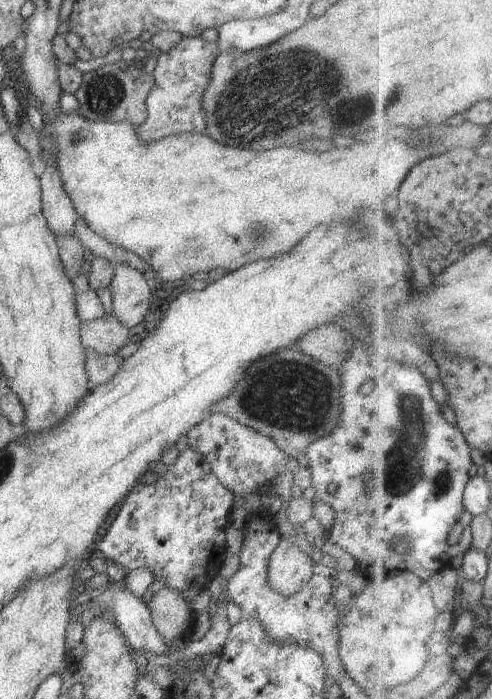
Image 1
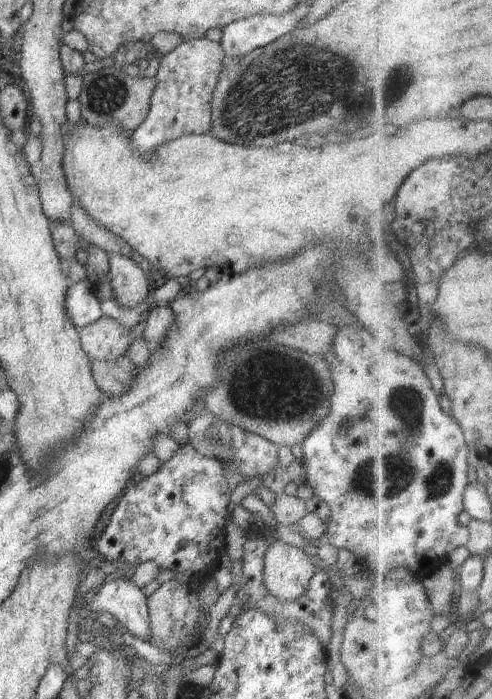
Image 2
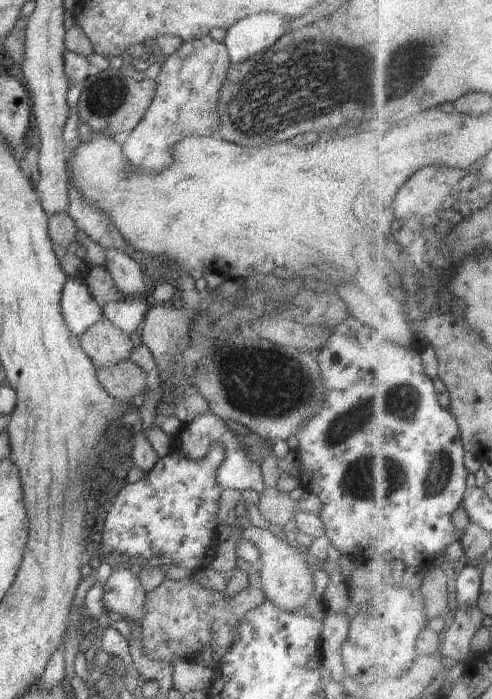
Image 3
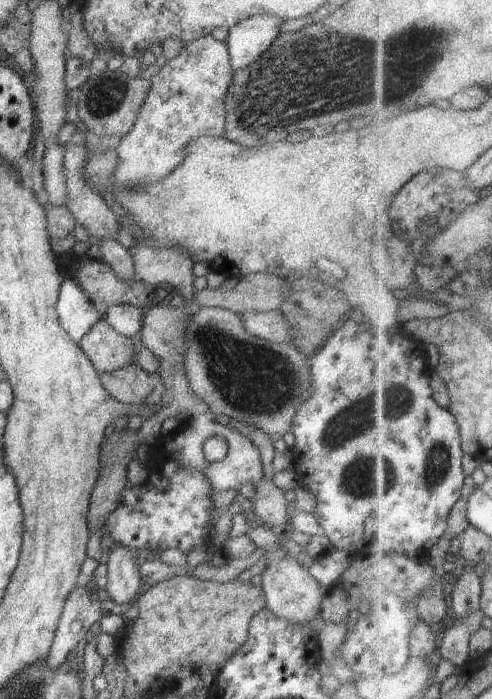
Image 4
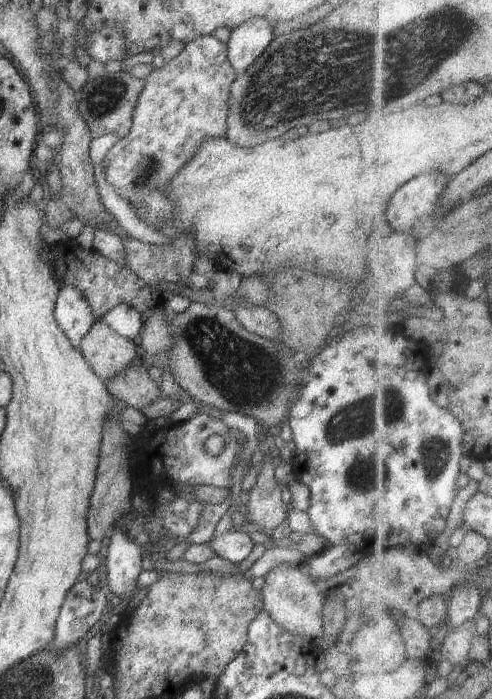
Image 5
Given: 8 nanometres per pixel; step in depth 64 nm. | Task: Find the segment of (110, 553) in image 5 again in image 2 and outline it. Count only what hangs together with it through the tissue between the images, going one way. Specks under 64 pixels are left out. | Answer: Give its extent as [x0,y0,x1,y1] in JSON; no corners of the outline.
[83,570,152,644]

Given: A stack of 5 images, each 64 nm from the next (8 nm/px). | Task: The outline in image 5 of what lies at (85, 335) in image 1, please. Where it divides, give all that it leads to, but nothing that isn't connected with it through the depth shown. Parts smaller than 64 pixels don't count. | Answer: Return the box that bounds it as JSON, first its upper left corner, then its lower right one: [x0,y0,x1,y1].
[80,320,138,380]

